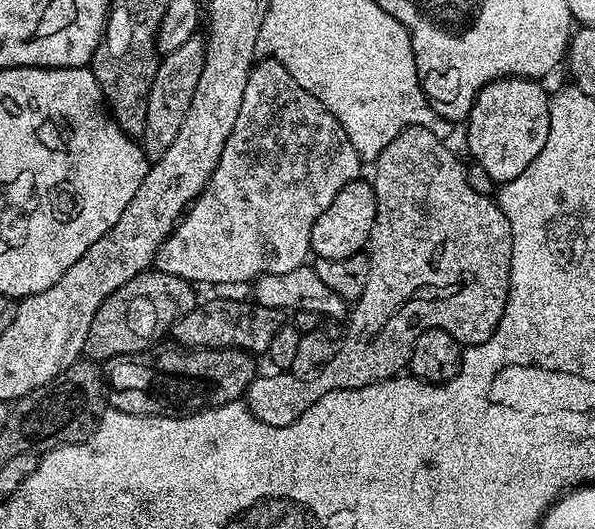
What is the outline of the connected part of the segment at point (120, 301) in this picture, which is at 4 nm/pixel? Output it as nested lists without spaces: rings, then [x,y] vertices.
[[[159,270],[139,272],[98,306],[98,314],[94,314],[94,322],[90,322],[90,334],[86,334],[83,355],[93,362],[107,362],[115,356],[130,356],[151,349],[160,342],[155,340],[166,336],[181,316],[196,308],[195,291],[197,289],[189,281],[174,274]]]

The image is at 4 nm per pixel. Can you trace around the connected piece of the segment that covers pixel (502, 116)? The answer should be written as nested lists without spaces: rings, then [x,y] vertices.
[[[505,76],[494,82],[490,82],[481,92],[476,95],[474,106],[470,110],[466,127],[468,127],[468,152],[472,155],[471,159],[490,178],[496,180],[497,185],[510,182],[538,158],[542,146],[546,146],[546,134],[550,134],[550,110],[548,101],[550,92],[543,88],[541,81],[536,78],[526,76]]]

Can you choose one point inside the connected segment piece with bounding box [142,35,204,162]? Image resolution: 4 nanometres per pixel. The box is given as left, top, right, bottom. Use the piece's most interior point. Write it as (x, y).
(176, 79)

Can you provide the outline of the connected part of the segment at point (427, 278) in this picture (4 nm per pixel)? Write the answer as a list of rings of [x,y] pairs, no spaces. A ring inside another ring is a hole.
[[[405,128],[403,132],[397,134],[394,142],[390,142],[390,146],[386,146],[378,154],[378,158],[374,162],[376,177],[371,177],[370,180],[376,195],[376,217],[372,227],[372,239],[366,249],[366,255],[370,262],[370,278],[366,281],[366,290],[362,290],[362,294],[354,302],[353,308],[356,309],[353,310],[352,317],[350,317],[351,312],[347,317],[347,320],[349,319],[348,329],[344,332],[344,341],[341,344],[339,341],[335,345],[330,362],[326,362],[326,366],[322,366],[322,370],[318,374],[314,374],[308,380],[303,380],[292,375],[291,371],[276,370],[271,373],[273,376],[260,374],[252,381],[246,393],[246,407],[252,415],[258,417],[262,422],[266,422],[266,426],[274,426],[275,428],[290,426],[305,410],[310,406],[314,406],[314,402],[318,402],[318,398],[322,398],[334,390],[366,386],[379,380],[391,380],[393,376],[401,375],[407,369],[408,359],[412,353],[417,332],[424,332],[428,328],[441,328],[449,332],[461,346],[481,344],[491,338],[492,332],[500,321],[500,315],[504,313],[504,304],[508,301],[508,283],[510,282],[510,266],[512,265],[512,231],[510,230],[510,222],[504,216],[504,211],[500,209],[499,203],[492,196],[478,194],[478,190],[470,187],[470,182],[466,182],[465,161],[462,162],[458,157],[452,156],[451,150],[447,148],[448,146],[445,141],[439,140],[437,136],[430,134],[424,128]],[[415,292],[421,296],[421,300],[416,304],[417,320],[412,317],[412,295]]]

